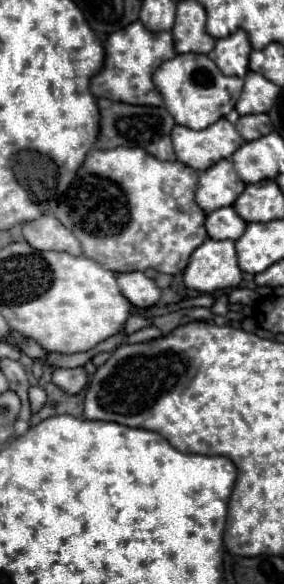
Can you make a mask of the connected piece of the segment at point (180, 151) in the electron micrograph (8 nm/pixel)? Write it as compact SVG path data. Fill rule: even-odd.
M225 117L201 131L175 125L171 139L175 157L197 171L207 169L221 159L231 159L231 155L243 143L235 125L231 125Z

